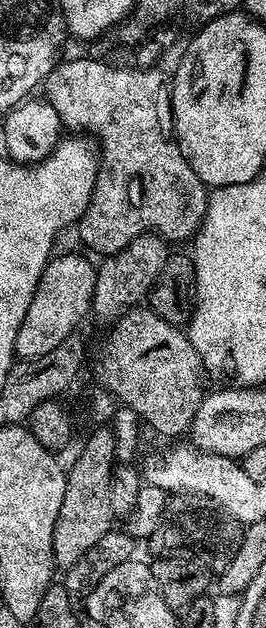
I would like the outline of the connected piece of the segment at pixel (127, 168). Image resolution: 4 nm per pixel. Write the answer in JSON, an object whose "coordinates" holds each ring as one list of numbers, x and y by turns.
{"coordinates":[[89,56,72,58,69,62,64,60,57,64,46,79,46,87,48,86,46,100,54,108,54,112,58,112,61,123,67,129,68,126,72,129,69,131,87,132,98,143,96,186,92,189,90,204,78,223,80,238,85,246,83,249,93,255,100,254,99,256,115,254,117,246,122,246,124,242,128,242,132,234,136,234,136,230,140,228,138,216,132,222,132,218,128,216,132,208,130,202,124,200,124,194,126,194,126,182,128,180,134,182,140,172,144,172,150,204,154,200,152,206,154,206,154,220,158,218,158,228,174,238,181,237,182,241,187,243,200,229,200,222,208,207,209,191,203,180,197,178,196,173,192,171,192,166,174,133,169,75,154,70,155,68,131,70,128,66,107,66,107,64,107,61]]}

